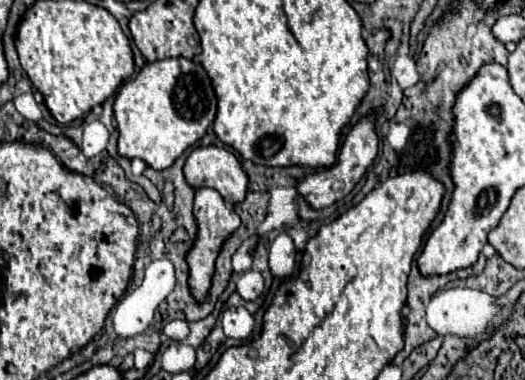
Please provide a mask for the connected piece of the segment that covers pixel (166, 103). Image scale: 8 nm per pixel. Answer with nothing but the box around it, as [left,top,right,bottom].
[114,58,216,170]

